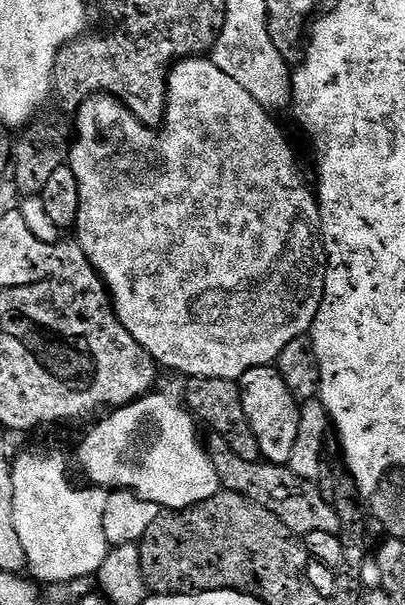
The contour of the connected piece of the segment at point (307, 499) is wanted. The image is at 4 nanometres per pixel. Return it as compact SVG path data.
M211 436L209 440L205 442L206 452L210 454L218 472L221 488L225 492L244 495L252 499L252 503L272 511L272 515L279 517L295 535L305 535L312 531L338 534L340 519L336 519L336 511L332 511L332 507L324 503L315 482L300 479L300 475L293 473L289 467L271 465L265 459L260 461L240 459L240 455L236 455L236 451L232 451L232 447L228 447L228 443L224 443L224 439L219 437Z

